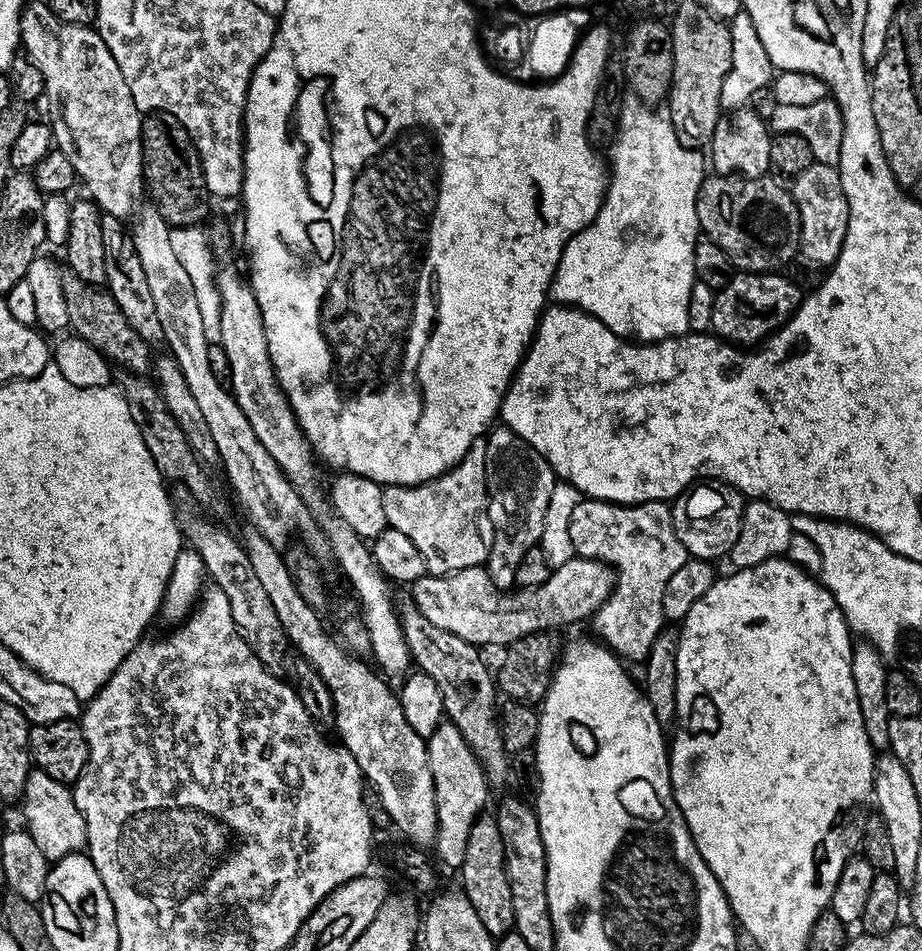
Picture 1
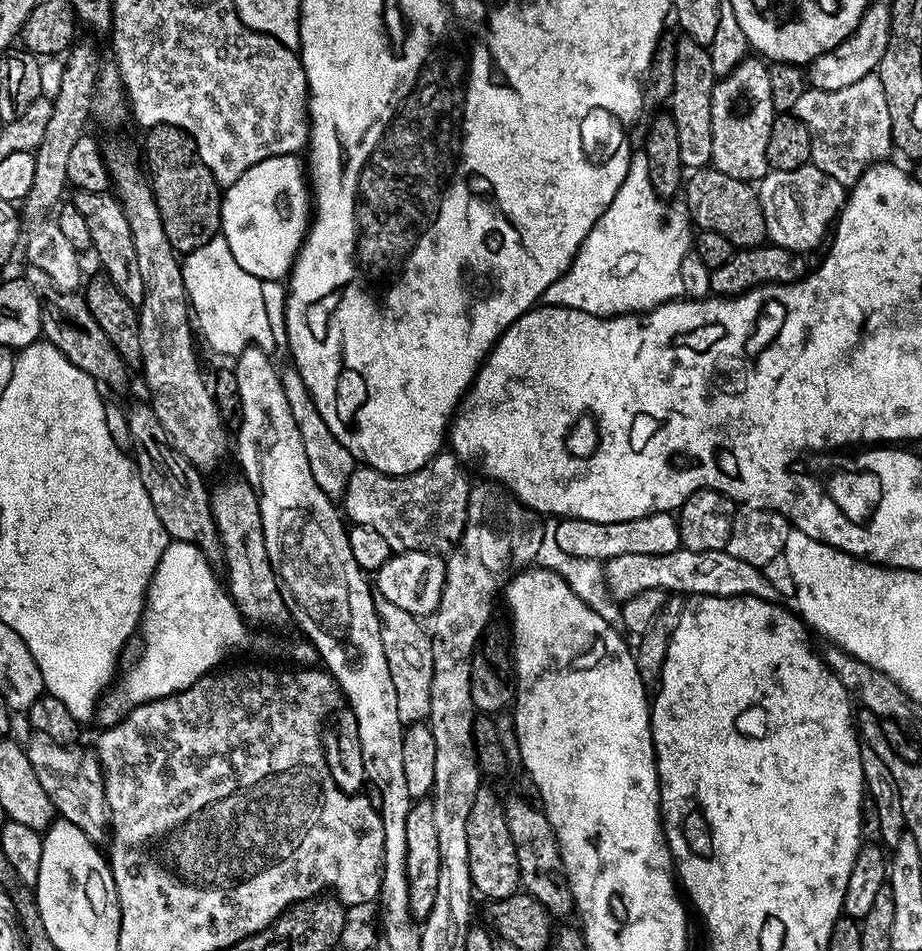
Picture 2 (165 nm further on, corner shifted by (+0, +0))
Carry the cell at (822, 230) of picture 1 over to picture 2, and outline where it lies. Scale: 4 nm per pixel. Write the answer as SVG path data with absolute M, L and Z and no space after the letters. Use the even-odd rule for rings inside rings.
M811 162L803 164L798 170L769 171L759 181L758 191L768 231L767 239L779 248L788 248L791 252L801 254L808 254L811 248L819 246L824 235L829 235L846 199L845 185L818 170Z

